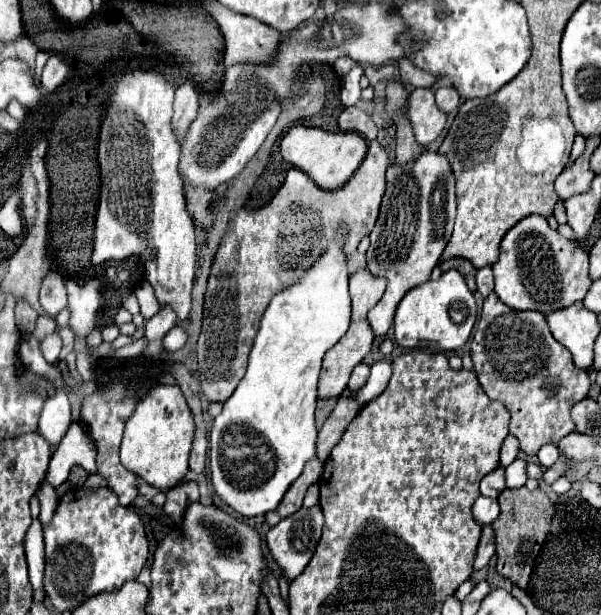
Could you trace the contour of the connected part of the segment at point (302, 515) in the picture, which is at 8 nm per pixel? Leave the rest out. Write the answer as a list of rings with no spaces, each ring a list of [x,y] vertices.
[[[315,505],[315,507],[309,507],[309,509],[301,507],[297,513],[281,519],[275,527],[269,529],[267,547],[271,549],[273,559],[281,565],[281,569],[285,571],[285,575],[289,579],[295,579],[307,567],[307,563],[313,557],[317,543],[321,539],[321,527],[323,527],[323,513],[321,513],[321,507]]]

